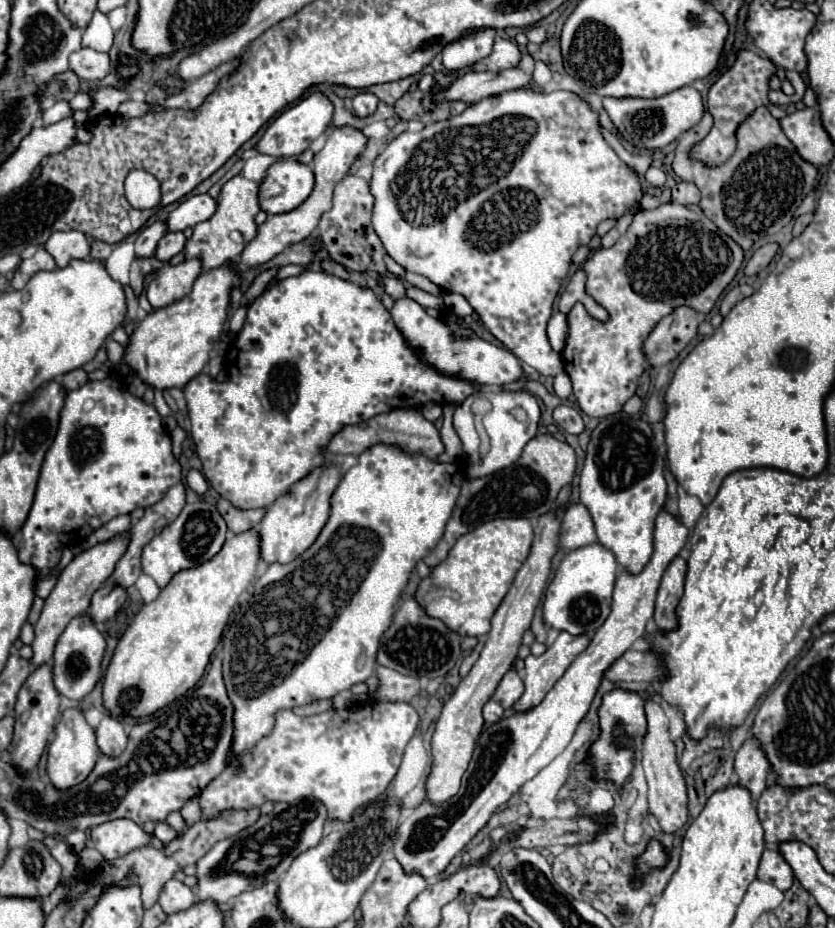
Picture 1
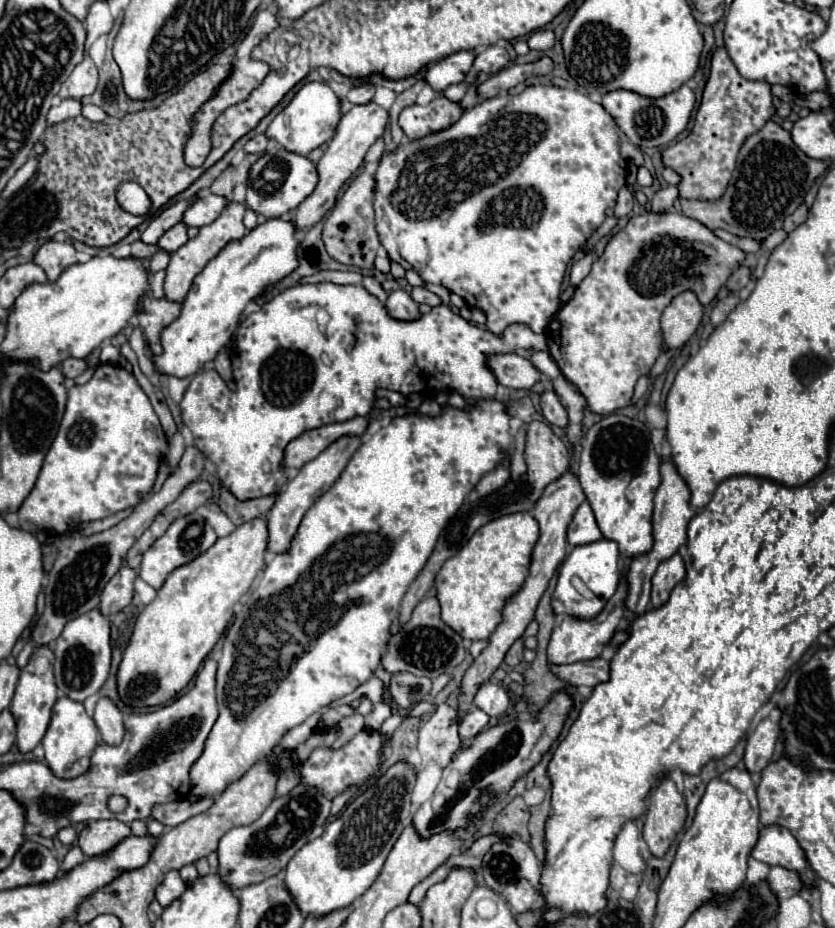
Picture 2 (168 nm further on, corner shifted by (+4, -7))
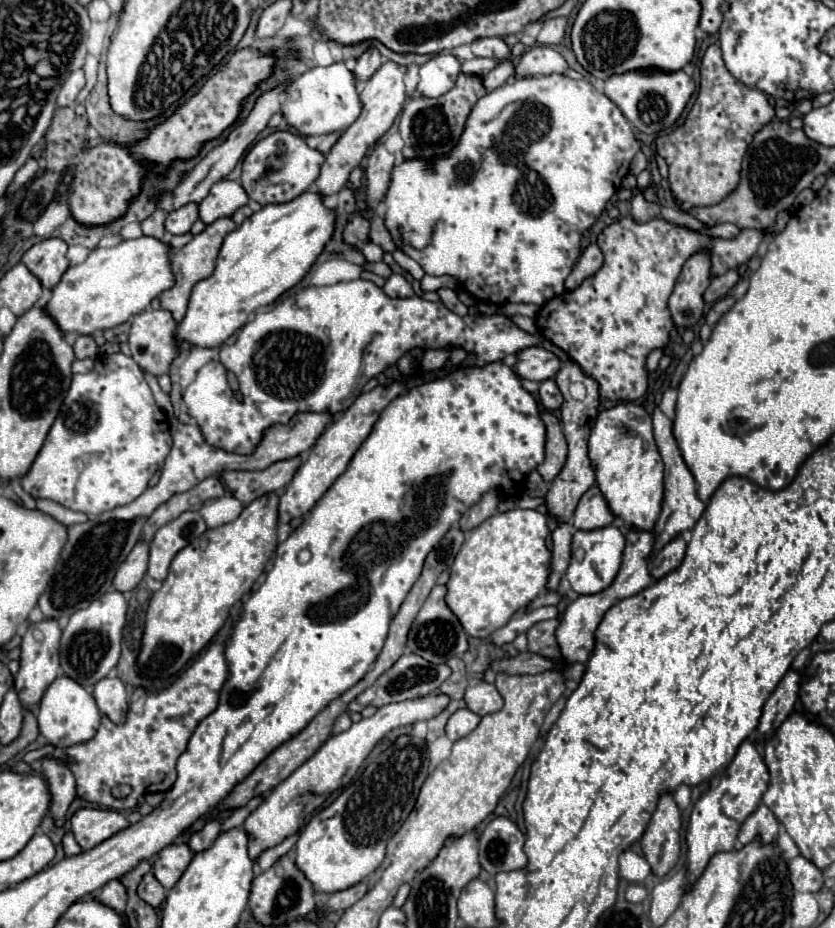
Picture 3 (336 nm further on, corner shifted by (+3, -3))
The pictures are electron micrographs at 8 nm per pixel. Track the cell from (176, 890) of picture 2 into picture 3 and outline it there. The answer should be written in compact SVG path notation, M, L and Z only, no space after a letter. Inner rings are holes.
M176 842L166 846L158 858L154 860L154 876L164 888L174 888L174 884L180 880L184 870L188 868L192 860L192 850L188 844Z

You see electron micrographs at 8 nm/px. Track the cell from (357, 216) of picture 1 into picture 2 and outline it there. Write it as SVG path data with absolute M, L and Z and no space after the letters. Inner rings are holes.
M361 172L347 188L347 192L337 200L331 216L325 222L323 242L331 258L341 264L355 264L363 270L373 268L373 260L379 250L379 238L375 232L373 220L373 198L375 198L375 176L369 172Z

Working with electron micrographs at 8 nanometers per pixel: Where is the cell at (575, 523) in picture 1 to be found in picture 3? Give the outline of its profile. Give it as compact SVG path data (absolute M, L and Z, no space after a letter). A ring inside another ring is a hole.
M592 486L578 502L578 508L574 512L572 524L578 530L598 530L604 526L610 526L614 520L606 500L602 498L598 486Z

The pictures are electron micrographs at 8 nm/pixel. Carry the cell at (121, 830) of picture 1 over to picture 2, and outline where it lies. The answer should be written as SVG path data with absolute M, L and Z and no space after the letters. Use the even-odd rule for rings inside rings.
M95 820L89 822L81 834L79 834L79 848L87 858L105 854L115 844L119 844L123 838L131 834L129 826L119 820Z

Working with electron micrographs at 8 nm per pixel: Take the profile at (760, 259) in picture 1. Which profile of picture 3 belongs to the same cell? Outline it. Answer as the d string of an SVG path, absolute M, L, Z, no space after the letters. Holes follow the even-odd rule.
M728 270L726 274L712 278L708 290L704 292L704 300L706 300L708 304L714 304L716 300L724 298L724 296L732 290L732 286L738 282L738 278L740 278L740 276L738 276L738 270Z

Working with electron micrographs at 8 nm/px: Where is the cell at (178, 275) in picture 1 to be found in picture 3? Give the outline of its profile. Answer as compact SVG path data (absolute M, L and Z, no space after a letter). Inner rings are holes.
M144 310L134 316L128 346L136 364L154 374L166 374L170 362L178 356L174 344L176 320L168 310Z

